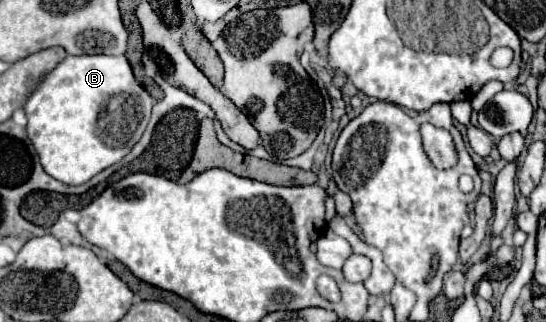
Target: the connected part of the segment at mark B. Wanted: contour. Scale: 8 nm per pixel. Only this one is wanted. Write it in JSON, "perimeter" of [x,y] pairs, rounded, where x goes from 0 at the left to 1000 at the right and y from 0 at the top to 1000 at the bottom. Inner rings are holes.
{"perimeter":[[[123,174],[53,298],[46,323],[49,416],[71,478],[79,528],[115,571],[141,578],[214,509],[240,472],[273,379],[280,323],[284,311],[251,261],[229,174]]]}

